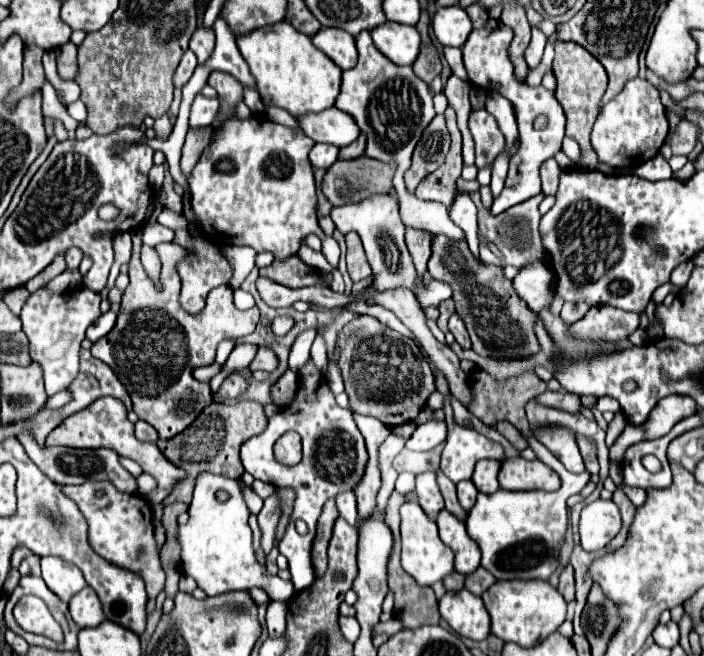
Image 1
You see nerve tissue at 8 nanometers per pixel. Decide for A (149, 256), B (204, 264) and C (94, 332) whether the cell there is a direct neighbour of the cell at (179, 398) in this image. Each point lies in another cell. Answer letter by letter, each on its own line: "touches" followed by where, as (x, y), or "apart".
A: touches (144, 267)
B: touches (180, 288)
C: touches (110, 330)

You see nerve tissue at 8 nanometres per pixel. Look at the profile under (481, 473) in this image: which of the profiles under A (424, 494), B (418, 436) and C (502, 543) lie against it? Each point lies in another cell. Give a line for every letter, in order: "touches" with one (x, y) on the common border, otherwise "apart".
A: apart
B: apart
C: touches (489, 493)

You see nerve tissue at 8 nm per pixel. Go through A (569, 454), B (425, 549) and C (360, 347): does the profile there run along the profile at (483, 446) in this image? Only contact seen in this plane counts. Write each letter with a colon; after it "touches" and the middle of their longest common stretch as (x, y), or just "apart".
A: apart
B: apart
C: touches (434, 381)

